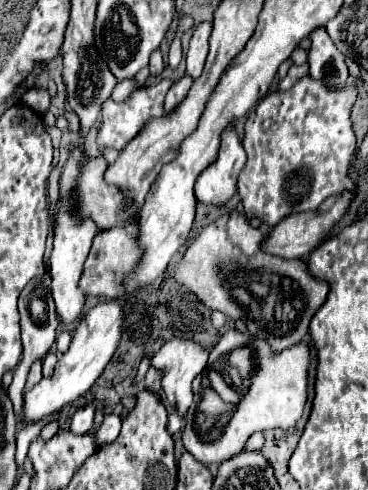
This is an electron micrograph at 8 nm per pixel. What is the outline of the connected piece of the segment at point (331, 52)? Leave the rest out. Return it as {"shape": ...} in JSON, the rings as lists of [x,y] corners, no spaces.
{"shape":[[[318,28],[310,34],[310,50],[308,50],[310,76],[324,82],[330,88],[342,88],[348,78],[348,68],[344,62],[344,54],[330,40],[326,28]]]}

